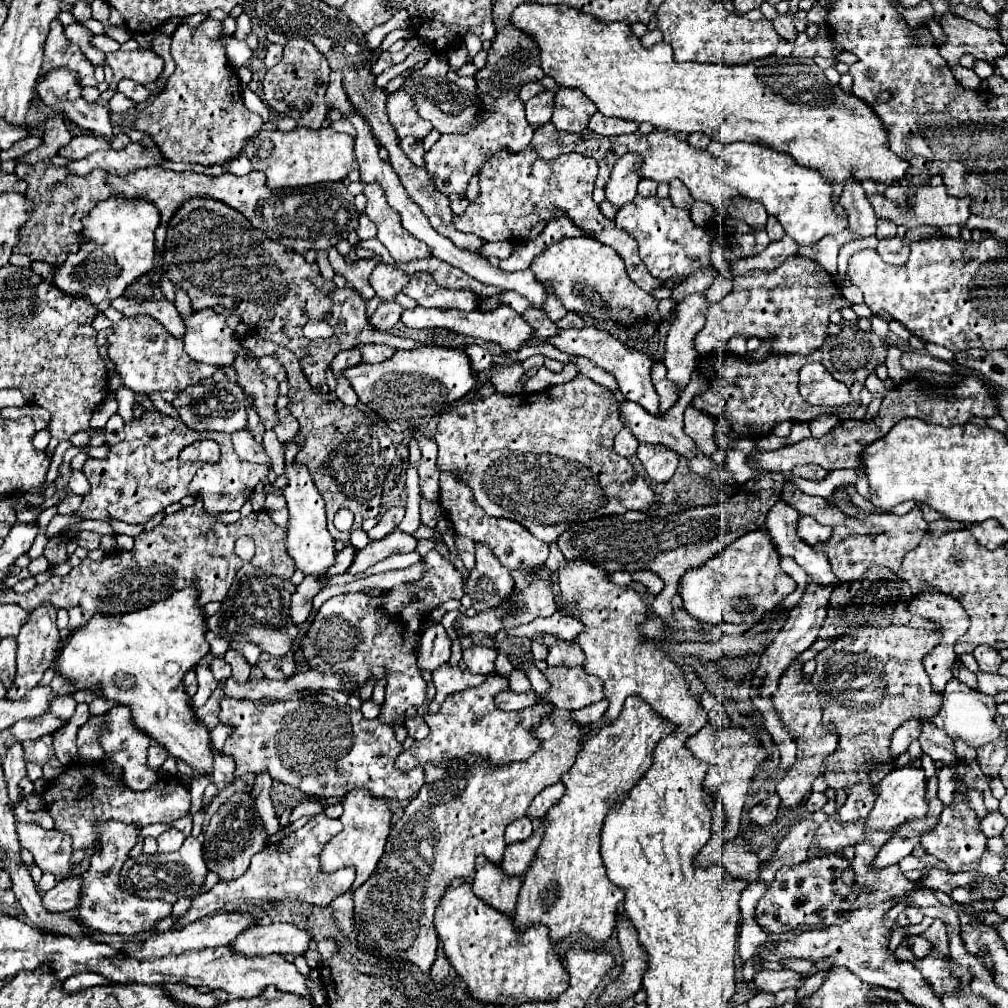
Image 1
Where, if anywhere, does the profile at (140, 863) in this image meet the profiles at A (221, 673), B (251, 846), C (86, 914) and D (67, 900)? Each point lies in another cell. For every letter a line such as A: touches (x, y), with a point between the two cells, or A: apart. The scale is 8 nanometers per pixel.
A: apart
B: touches (203, 854)
C: touches (134, 894)
D: apart

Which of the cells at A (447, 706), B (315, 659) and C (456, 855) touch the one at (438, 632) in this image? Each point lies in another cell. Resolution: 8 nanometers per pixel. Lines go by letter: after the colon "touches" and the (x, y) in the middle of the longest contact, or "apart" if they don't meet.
A: apart
B: touches (420, 633)
C: apart

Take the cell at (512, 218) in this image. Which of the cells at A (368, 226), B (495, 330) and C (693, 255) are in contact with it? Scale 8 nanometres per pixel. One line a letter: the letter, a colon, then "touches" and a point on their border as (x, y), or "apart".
A: apart
B: apart
C: touches (638, 251)

